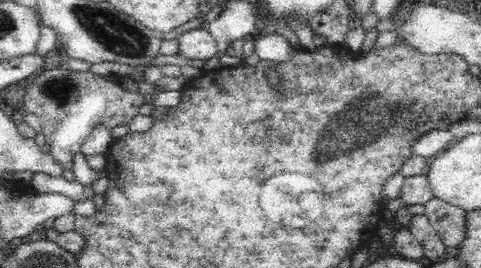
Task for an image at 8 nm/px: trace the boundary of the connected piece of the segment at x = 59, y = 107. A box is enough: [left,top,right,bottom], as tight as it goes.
[23,63,145,166]

